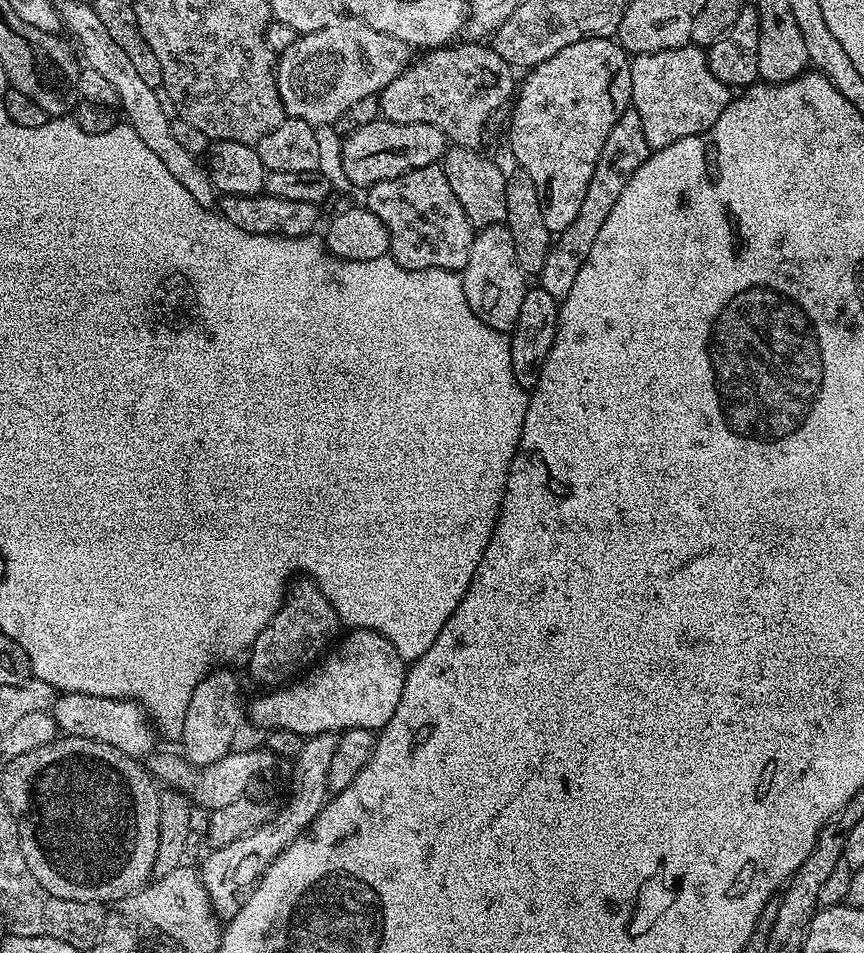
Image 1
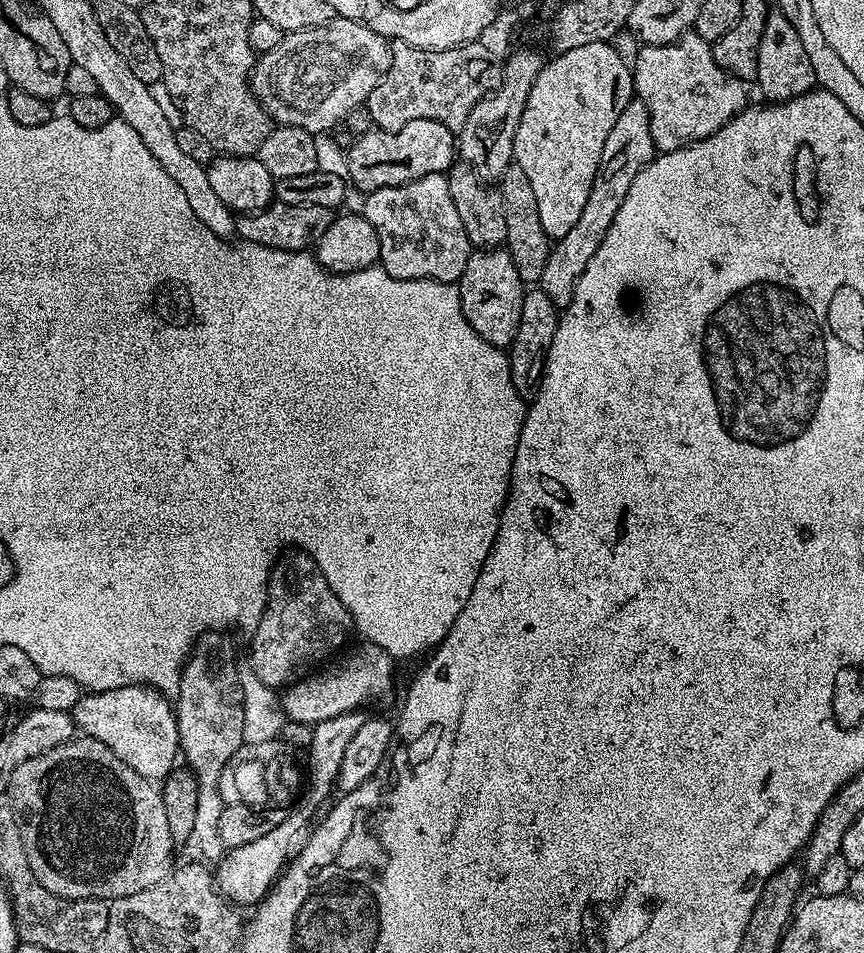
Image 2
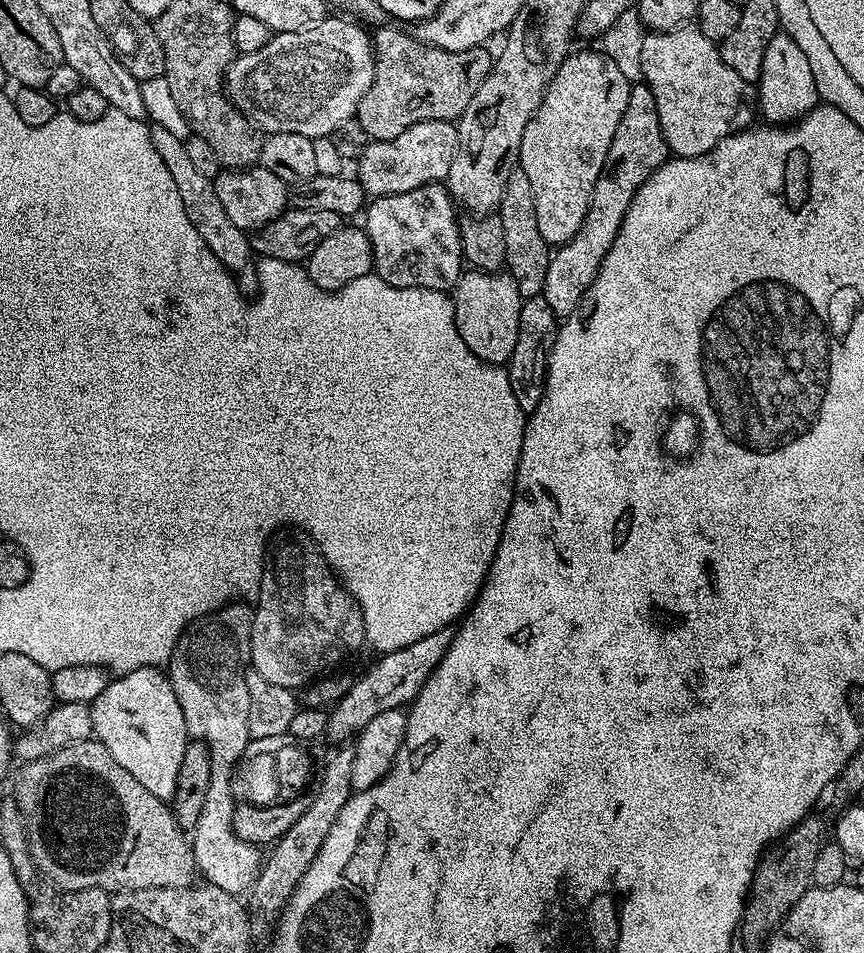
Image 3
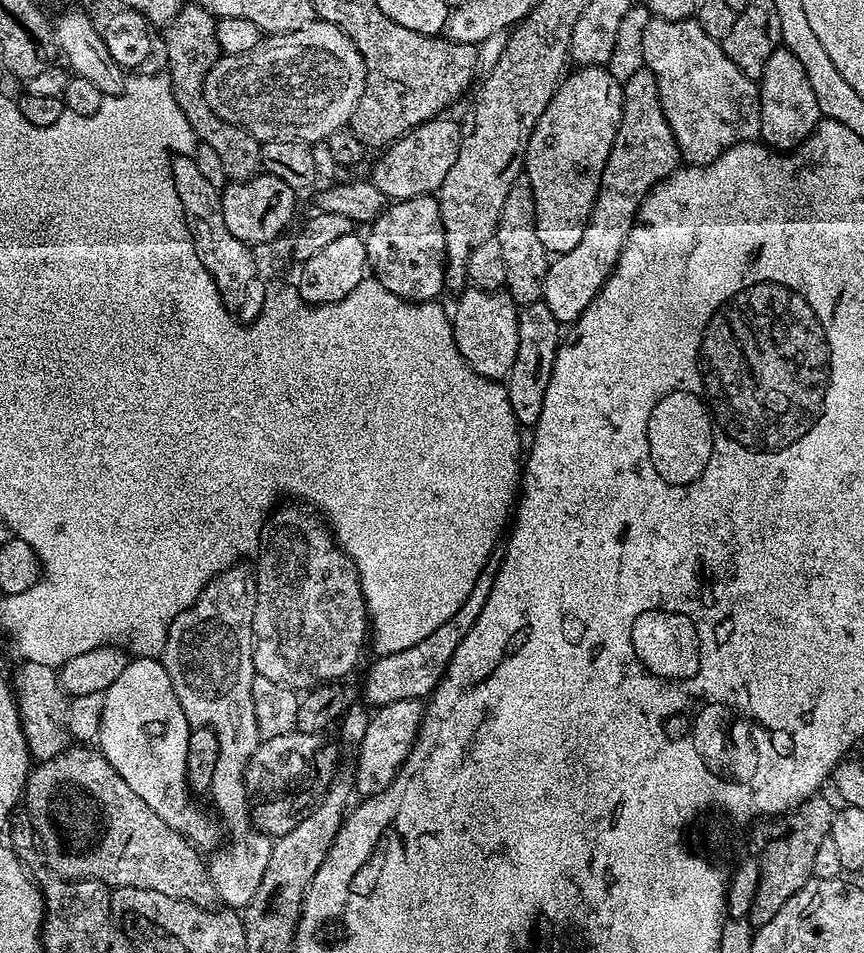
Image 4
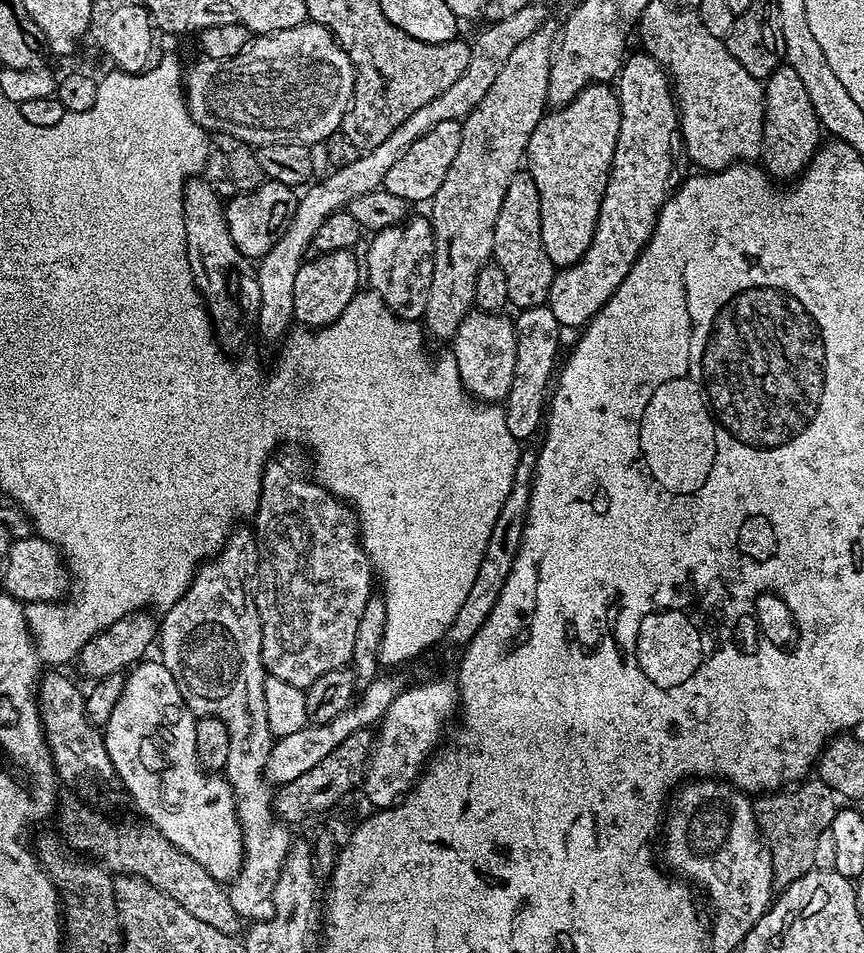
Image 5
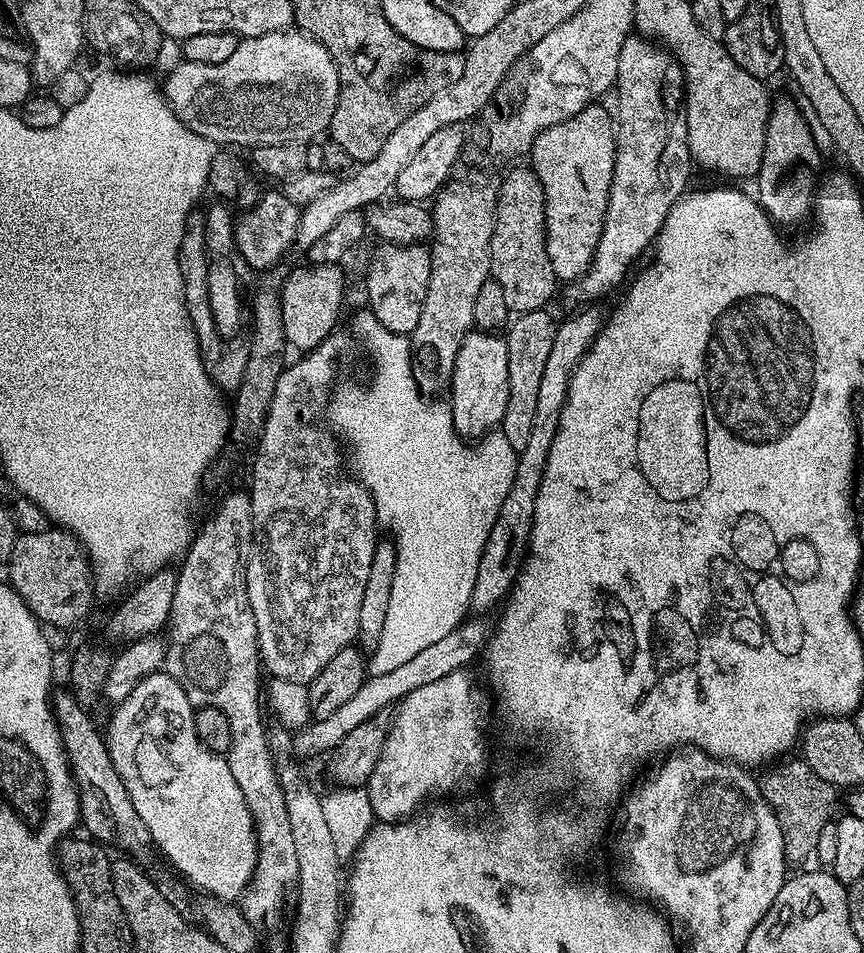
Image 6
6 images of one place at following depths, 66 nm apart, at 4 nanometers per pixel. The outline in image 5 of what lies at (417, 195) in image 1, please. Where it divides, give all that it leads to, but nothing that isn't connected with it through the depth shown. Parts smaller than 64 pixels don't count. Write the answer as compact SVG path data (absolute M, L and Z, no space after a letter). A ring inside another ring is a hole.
M427 215L405 219L375 233L368 244L366 260L366 284L377 292L386 306L404 320L419 321L426 310L426 298L430 294L430 278L434 274L434 238L432 222Z

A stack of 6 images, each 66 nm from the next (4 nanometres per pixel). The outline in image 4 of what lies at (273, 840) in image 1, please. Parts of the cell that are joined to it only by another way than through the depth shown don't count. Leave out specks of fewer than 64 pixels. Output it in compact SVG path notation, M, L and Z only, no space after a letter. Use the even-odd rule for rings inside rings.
M493 554L488 557L488 565L480 573L478 582L474 582L474 590L466 594L466 602L458 606L458 610L434 634L422 638L422 642L414 642L414 646L402 650L398 654L376 656L364 676L364 696L373 709L390 706L390 702L406 702L407 700L423 701L431 697L440 680L448 672L450 658L454 658L454 650L462 643L462 638L470 634L470 626L478 622L478 614L482 614L482 606L486 606L486 598L490 598L490 590L494 586L496 571L500 568L500 556Z

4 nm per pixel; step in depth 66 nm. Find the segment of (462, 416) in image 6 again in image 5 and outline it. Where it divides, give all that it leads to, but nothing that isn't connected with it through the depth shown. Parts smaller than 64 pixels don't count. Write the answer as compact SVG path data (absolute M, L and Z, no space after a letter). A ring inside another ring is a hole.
M473 310L468 313L466 318L462 318L462 322L458 326L456 335L450 341L450 354L456 360L458 366L458 374L462 378L462 386L468 391L468 395L477 402L502 402L510 394L510 382L514 382L514 354L516 353L516 326L511 319L507 320L507 315L498 312L482 312Z

